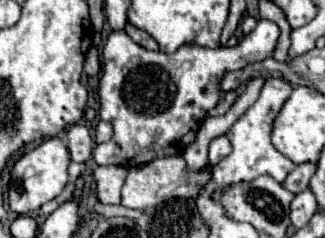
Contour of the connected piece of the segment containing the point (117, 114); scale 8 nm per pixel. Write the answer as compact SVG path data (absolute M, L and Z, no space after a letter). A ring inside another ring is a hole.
M259 19L257 27L243 37L243 41L235 47L201 47L195 43L181 45L173 55L167 55L163 51L149 51L141 45L137 45L125 31L111 31L105 47L103 47L103 71L101 71L101 109L99 117L103 121L113 123L113 139L107 143L101 143L93 151L93 159L97 165L143 165L157 157L171 157L181 155L185 147L189 147L195 141L199 121L207 117L207 113L219 103L219 81L227 71L237 71L253 61L261 61L273 55L273 49L279 39L279 27L273 21Z

